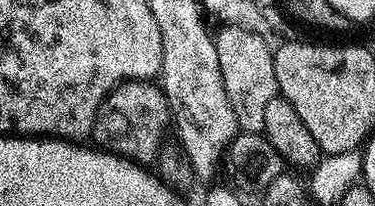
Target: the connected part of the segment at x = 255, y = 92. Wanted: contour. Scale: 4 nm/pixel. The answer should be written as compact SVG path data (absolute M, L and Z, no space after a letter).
M223 25L220 30L214 38L214 44L228 100L231 101L239 127L248 133L261 134L268 100L279 97L274 54L260 36L227 25Z

